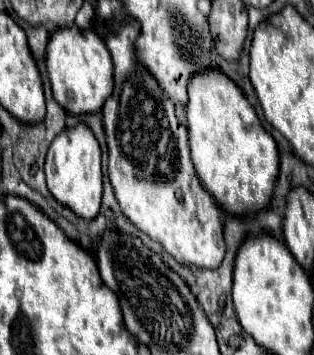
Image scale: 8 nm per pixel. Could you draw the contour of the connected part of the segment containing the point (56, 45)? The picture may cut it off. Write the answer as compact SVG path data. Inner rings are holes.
M72 26L52 32L46 48L46 70L54 98L66 112L98 112L112 94L112 58L104 40L92 28Z

